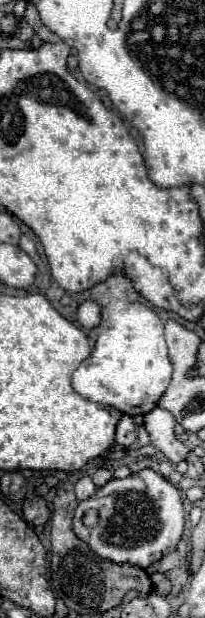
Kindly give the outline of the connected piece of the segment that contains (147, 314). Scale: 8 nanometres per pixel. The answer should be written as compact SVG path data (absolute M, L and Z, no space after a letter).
M111 276L105 284L91 288L91 300L103 308L103 322L107 324L87 360L73 374L73 390L85 400L113 406L123 414L137 416L151 412L163 392L167 390L173 366L167 356L163 338L163 322L159 316L141 302L123 302L109 292L109 286L119 286L119 276Z

